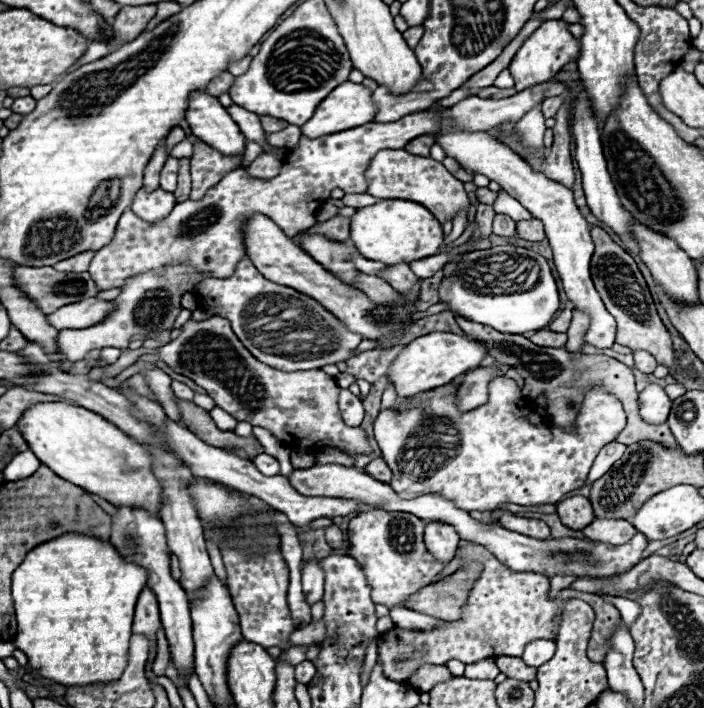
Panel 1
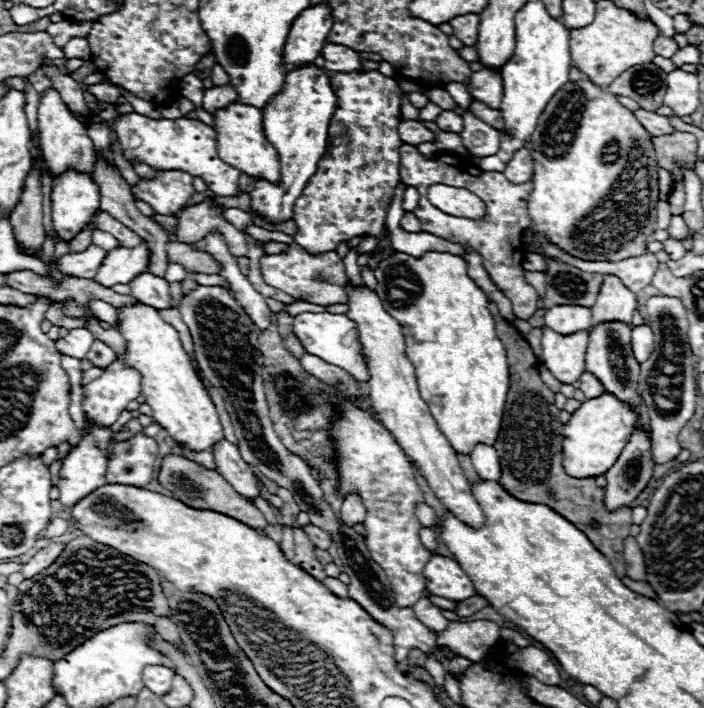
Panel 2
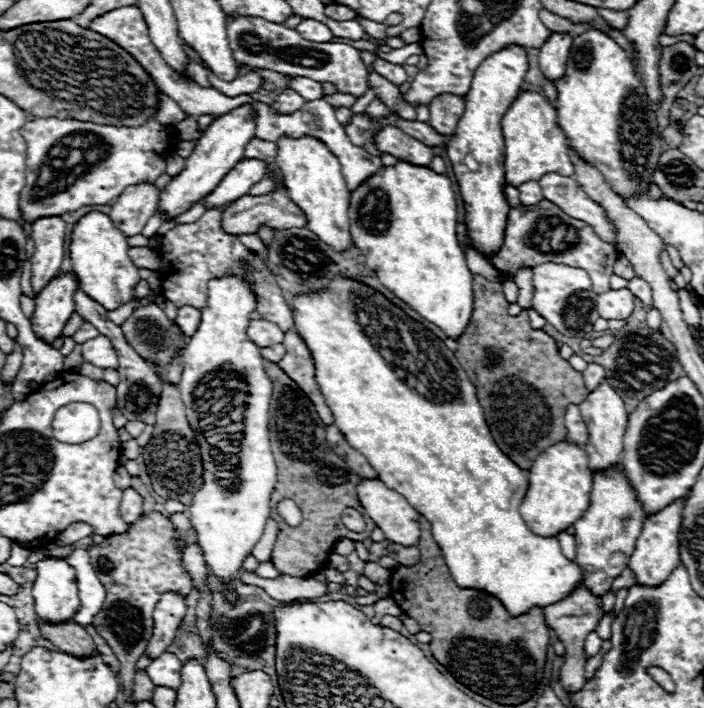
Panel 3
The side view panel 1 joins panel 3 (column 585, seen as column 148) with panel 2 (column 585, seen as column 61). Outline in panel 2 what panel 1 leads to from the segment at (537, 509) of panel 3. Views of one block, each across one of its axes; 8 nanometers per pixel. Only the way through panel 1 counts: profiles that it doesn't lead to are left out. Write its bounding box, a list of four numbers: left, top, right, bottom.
[564,392,638,478]

